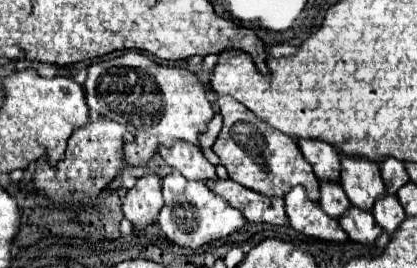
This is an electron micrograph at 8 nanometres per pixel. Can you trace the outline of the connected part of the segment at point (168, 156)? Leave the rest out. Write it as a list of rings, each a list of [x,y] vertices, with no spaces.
[[[175,141],[175,145],[159,145],[159,153],[169,167],[175,167],[189,179],[215,179],[215,167],[207,161],[203,151],[197,145],[187,145],[187,141]]]

